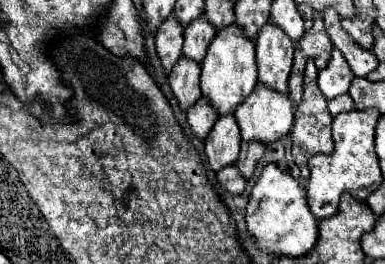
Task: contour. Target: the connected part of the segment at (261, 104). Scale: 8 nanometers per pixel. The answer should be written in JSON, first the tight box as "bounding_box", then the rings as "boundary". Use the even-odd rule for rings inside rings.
{"bounding_box":[233,83,293,145],"boundary":[[[259,83],[233,115],[243,141],[261,141],[265,145],[285,137],[293,125],[291,99],[279,97],[279,93],[271,93],[271,89],[263,89]]]}

